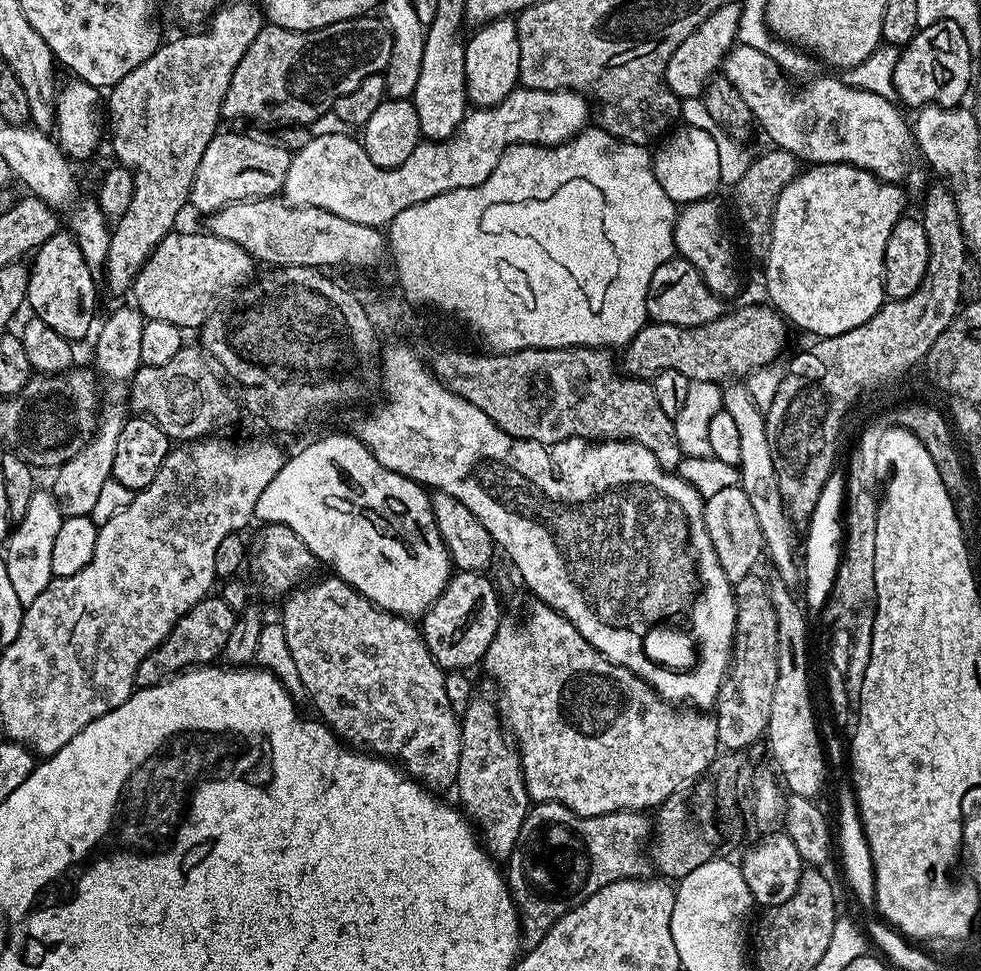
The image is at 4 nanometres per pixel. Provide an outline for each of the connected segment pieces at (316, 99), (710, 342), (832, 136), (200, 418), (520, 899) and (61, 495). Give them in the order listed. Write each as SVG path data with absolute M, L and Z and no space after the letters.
M376 14L356 16L333 24L317 26L309 32L295 32L278 24L269 23L250 42L250 50L242 54L234 78L230 78L230 90L222 102L222 117L228 120L261 120L264 124L309 126L327 112L342 94L358 87L362 78L379 76L391 60L392 34L384 20Z
M748 304L736 313L725 311L714 322L693 328L649 322L623 349L623 371L638 380L651 381L662 370L678 370L690 382L717 383L732 382L754 370L767 368L781 359L780 351L790 328L775 308L764 304Z
M737 43L728 51L722 65L722 75L731 82L734 90L738 90L738 94L742 94L746 106L750 106L753 121L758 128L760 124L761 130L773 140L771 143L794 154L801 161L812 166L849 164L872 172L879 180L887 180L889 184L903 185L904 180L909 180L912 184L925 183L923 174L916 172L921 161L918 159L916 137L912 134L911 123L907 119L904 121L903 114L899 112L901 109L889 97L879 96L870 90L853 88L843 79L834 80L826 76L810 81L805 88L795 88L792 85L795 83L789 79L784 69L779 68L765 52L742 43Z
M185 346L178 350L166 366L140 367L130 381L132 389L128 392L127 403L130 408L132 403L136 411L133 413L154 421L172 442L191 442L207 437L211 433L208 431L218 427L236 408L213 361L203 347L195 347Z
M537 803L529 807L526 822L522 822L522 834L516 843L516 849L506 862L508 891L520 914L520 935L525 949L538 946L542 938L568 913L568 909L577 908L590 894L602 886L619 880L644 878L650 872L649 844L654 827L644 812L611 812L601 816L580 816L571 812L565 804Z
M121 404L101 407L98 412L100 421L96 425L92 441L78 454L74 454L74 458L70 458L65 464L55 469L56 481L50 485L50 491L65 516L90 516L91 510L97 504L102 486L112 479L114 454L118 450L118 438L122 434L126 419L125 405Z

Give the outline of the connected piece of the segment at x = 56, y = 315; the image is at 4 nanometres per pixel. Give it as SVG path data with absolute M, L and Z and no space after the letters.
M61 230L52 235L36 250L32 259L26 301L29 309L32 308L31 313L71 342L78 342L88 334L90 336L92 316L96 310L95 275L71 233Z

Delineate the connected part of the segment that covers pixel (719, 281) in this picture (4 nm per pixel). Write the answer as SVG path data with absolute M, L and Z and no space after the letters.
M716 198L694 201L679 209L674 226L676 252L692 263L715 296L729 298L740 288L740 268L736 265L736 248L724 225L724 208Z

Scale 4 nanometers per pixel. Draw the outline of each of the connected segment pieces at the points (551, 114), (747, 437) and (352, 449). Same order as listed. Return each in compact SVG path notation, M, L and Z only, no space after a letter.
M518 86L500 104L469 111L447 140L421 139L406 162L397 168L375 165L355 135L313 137L302 150L294 153L282 192L289 204L321 208L338 214L338 218L383 229L402 210L418 206L418 202L486 182L510 146L555 146L571 140L589 123L588 104L579 92L547 92Z
M732 382L723 389L723 411L728 412L738 426L738 439L742 450L738 465L738 484L743 488L746 498L750 498L750 506L754 506L754 514L758 518L758 526L764 539L764 552L767 559L769 556L776 566L778 579L788 588L795 589L802 580L802 564L798 559L798 544L792 541L794 525L788 517L788 508L778 490L774 458L770 458L770 442L766 442L764 412L756 405L754 398L750 398L750 390L744 382Z
M352 434L324 436L306 445L297 456L289 455L270 486L258 494L255 519L264 524L290 526L321 565L329 564L332 567L329 569L354 590L396 616L423 617L444 593L454 572L448 548L436 525L431 495L410 478L386 470Z

